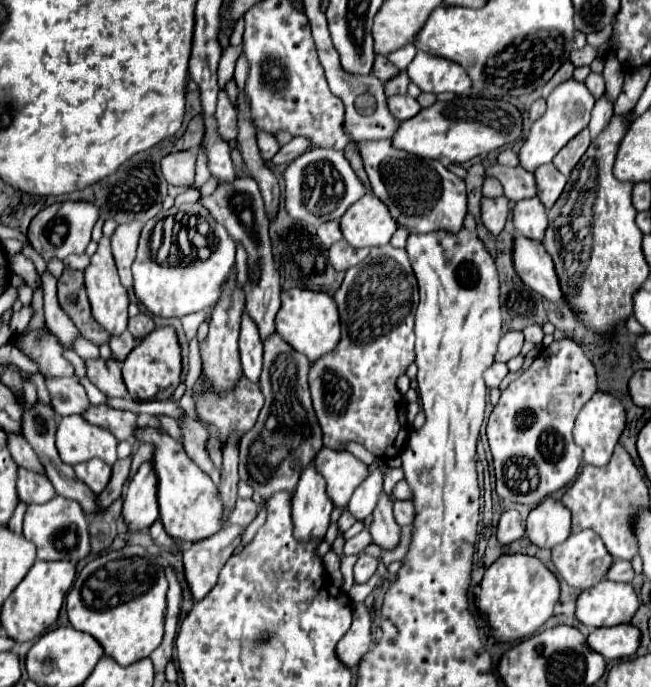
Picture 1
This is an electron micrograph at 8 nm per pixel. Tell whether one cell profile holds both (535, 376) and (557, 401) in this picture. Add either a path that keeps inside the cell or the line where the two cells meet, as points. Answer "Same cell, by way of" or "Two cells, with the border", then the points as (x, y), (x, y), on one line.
Same cell, by way of (544, 390)

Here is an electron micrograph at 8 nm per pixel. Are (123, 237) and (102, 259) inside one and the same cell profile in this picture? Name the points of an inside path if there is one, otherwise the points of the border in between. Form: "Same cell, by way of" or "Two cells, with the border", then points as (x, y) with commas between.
Two cells, with the border (111, 237), (111, 248), (112, 253), (114, 254), (115, 264), (119, 273), (119, 278), (122, 282), (122, 285), (127, 290)

